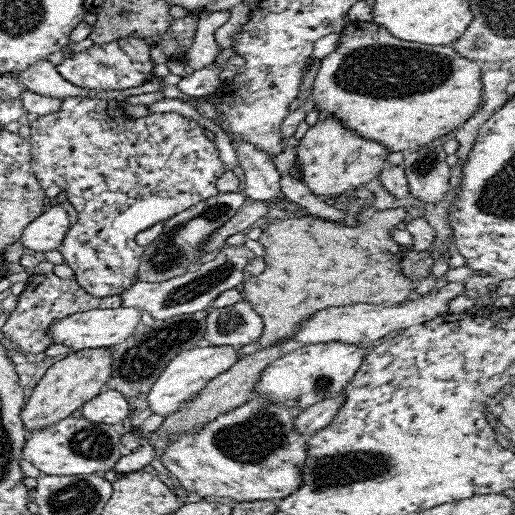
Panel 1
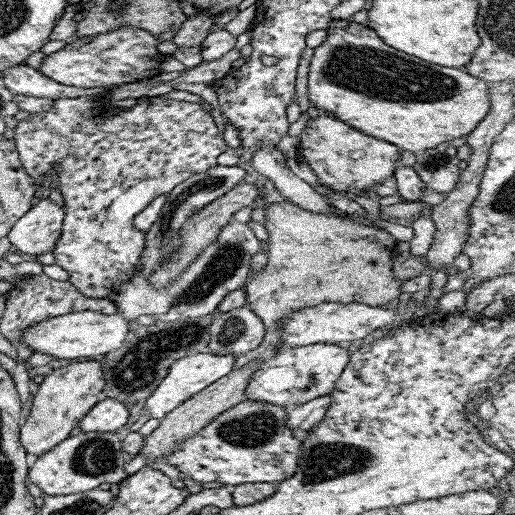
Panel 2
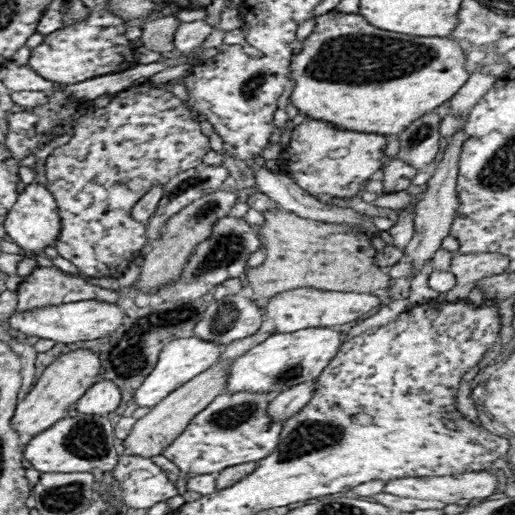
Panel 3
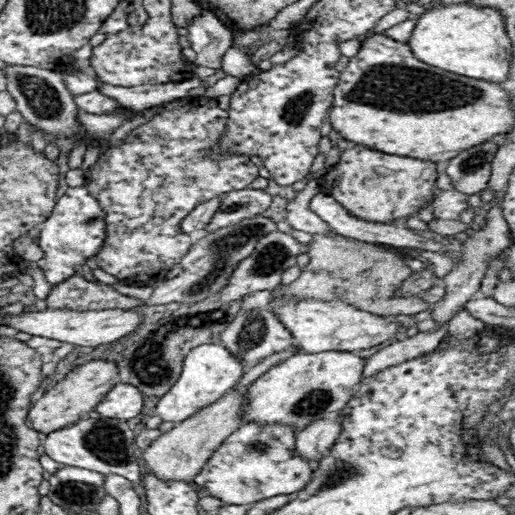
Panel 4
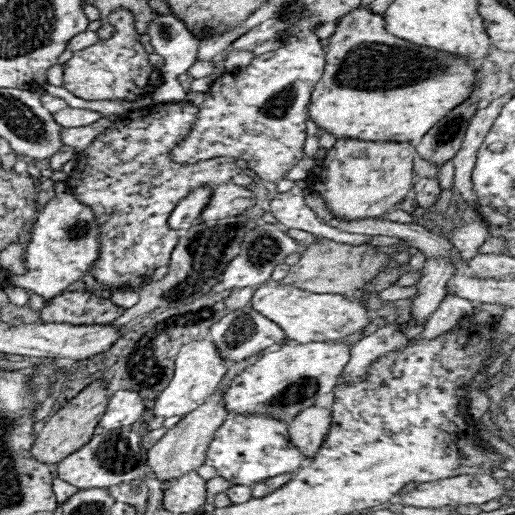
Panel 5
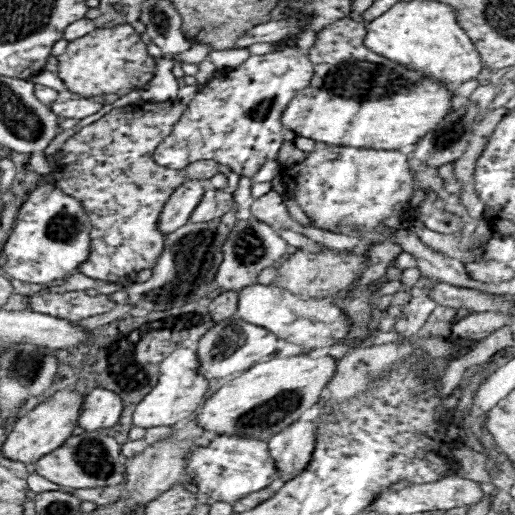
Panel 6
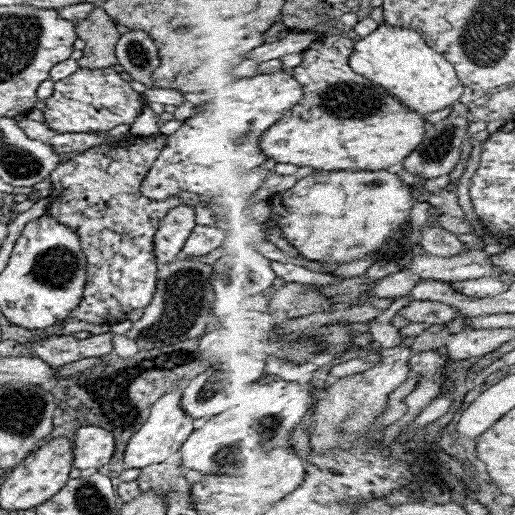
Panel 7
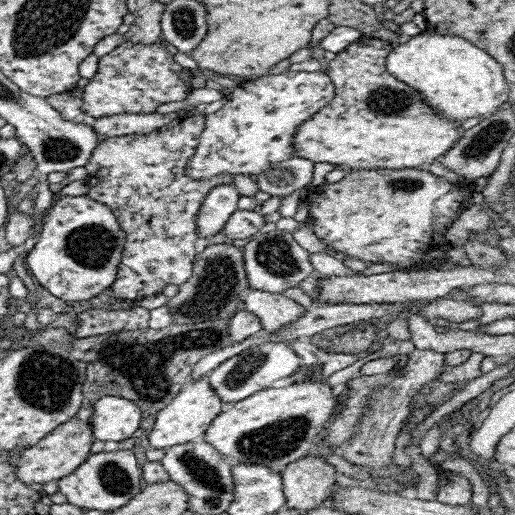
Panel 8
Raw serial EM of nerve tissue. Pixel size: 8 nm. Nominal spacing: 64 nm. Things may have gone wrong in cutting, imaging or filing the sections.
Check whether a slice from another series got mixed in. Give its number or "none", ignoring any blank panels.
none

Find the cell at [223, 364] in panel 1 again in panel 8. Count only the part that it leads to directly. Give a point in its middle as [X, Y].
[195, 406]

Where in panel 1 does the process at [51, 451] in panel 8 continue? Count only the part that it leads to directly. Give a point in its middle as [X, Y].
[78, 378]

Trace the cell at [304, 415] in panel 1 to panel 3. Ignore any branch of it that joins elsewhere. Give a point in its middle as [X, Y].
[288, 402]

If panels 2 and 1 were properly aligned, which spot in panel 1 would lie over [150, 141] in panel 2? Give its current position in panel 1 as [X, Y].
[153, 159]

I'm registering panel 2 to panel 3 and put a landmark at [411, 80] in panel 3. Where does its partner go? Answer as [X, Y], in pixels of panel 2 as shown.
[429, 106]

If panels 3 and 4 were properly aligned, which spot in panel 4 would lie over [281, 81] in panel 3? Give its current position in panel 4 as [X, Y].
[324, 103]

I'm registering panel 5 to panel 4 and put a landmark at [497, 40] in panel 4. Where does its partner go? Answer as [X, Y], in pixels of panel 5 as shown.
[471, 6]

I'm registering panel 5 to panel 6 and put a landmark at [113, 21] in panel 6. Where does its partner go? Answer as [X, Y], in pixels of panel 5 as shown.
[116, 32]

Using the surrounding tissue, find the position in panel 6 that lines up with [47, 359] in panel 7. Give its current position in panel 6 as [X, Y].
[56, 314]

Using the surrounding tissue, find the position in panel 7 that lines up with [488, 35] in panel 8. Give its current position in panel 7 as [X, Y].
[438, 37]

